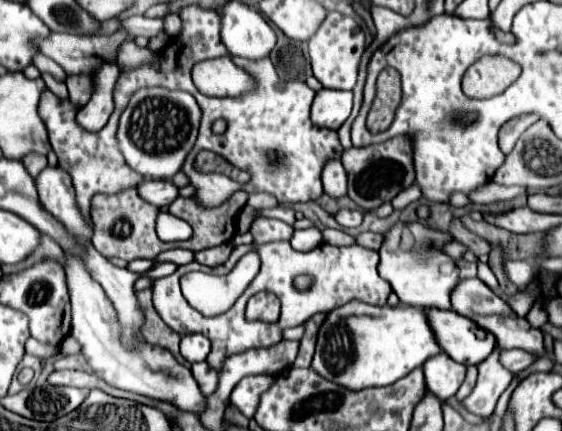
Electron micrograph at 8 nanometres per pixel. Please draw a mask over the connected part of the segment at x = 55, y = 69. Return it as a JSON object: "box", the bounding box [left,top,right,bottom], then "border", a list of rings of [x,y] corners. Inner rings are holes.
{"box":[31,54,67,82],"border":[[[35,54],[33,60],[31,60],[31,64],[37,66],[41,74],[43,74],[43,72],[49,72],[49,74],[53,74],[55,78],[59,78],[59,80],[65,82],[65,76],[67,76],[67,74],[65,74],[63,68],[61,68],[59,64],[55,64],[51,58],[47,58],[47,56],[43,56],[43,54]]]}

